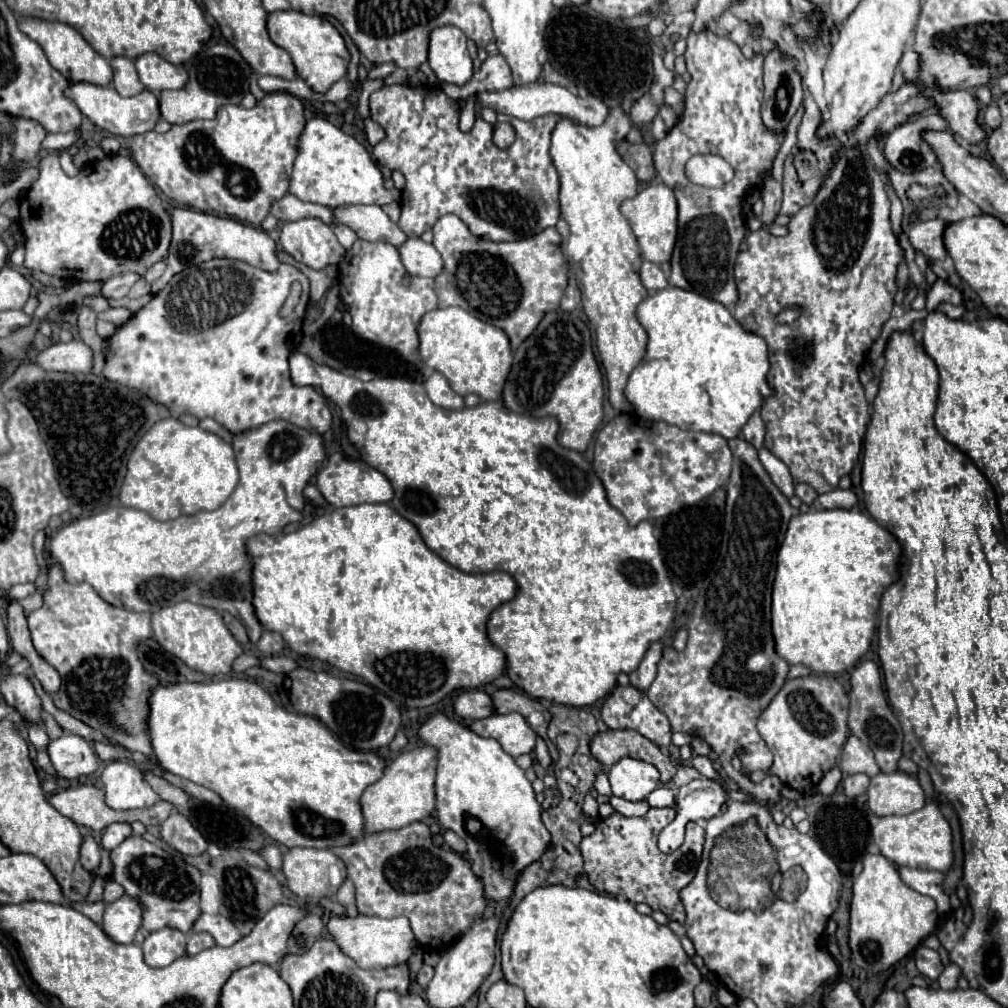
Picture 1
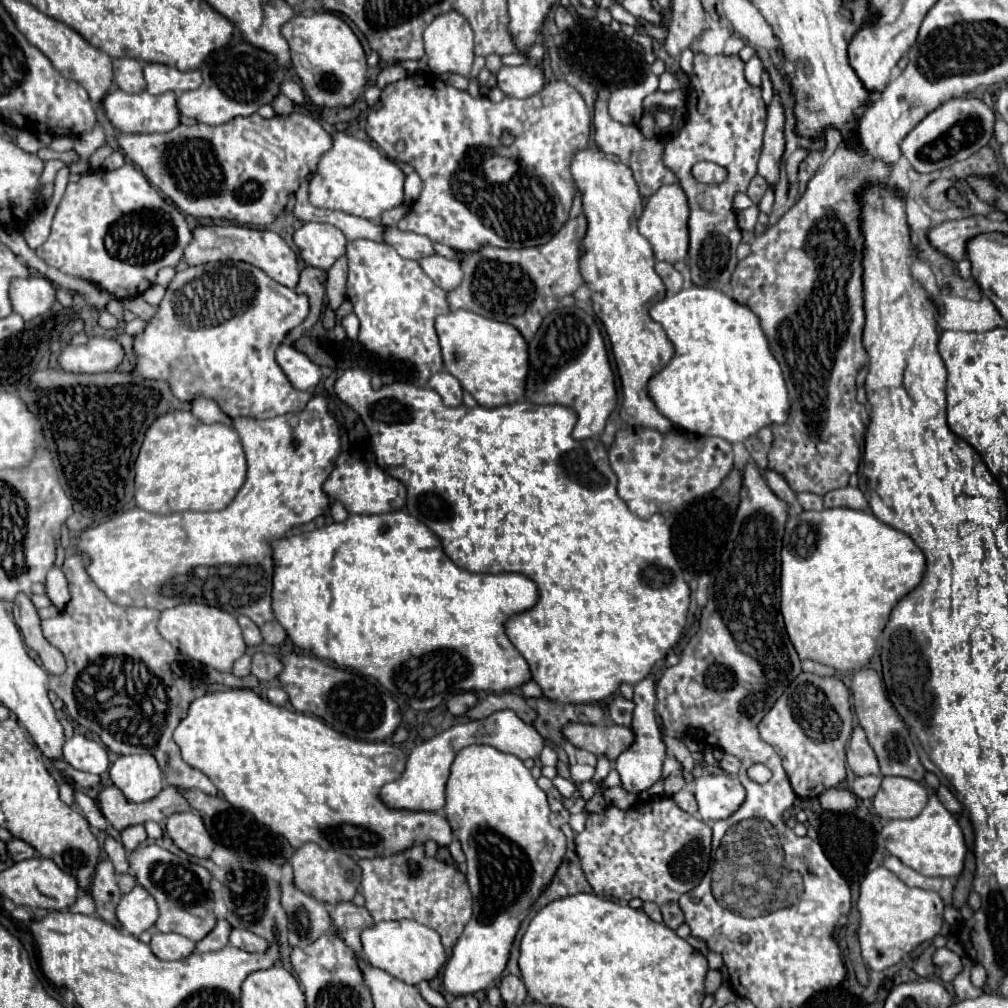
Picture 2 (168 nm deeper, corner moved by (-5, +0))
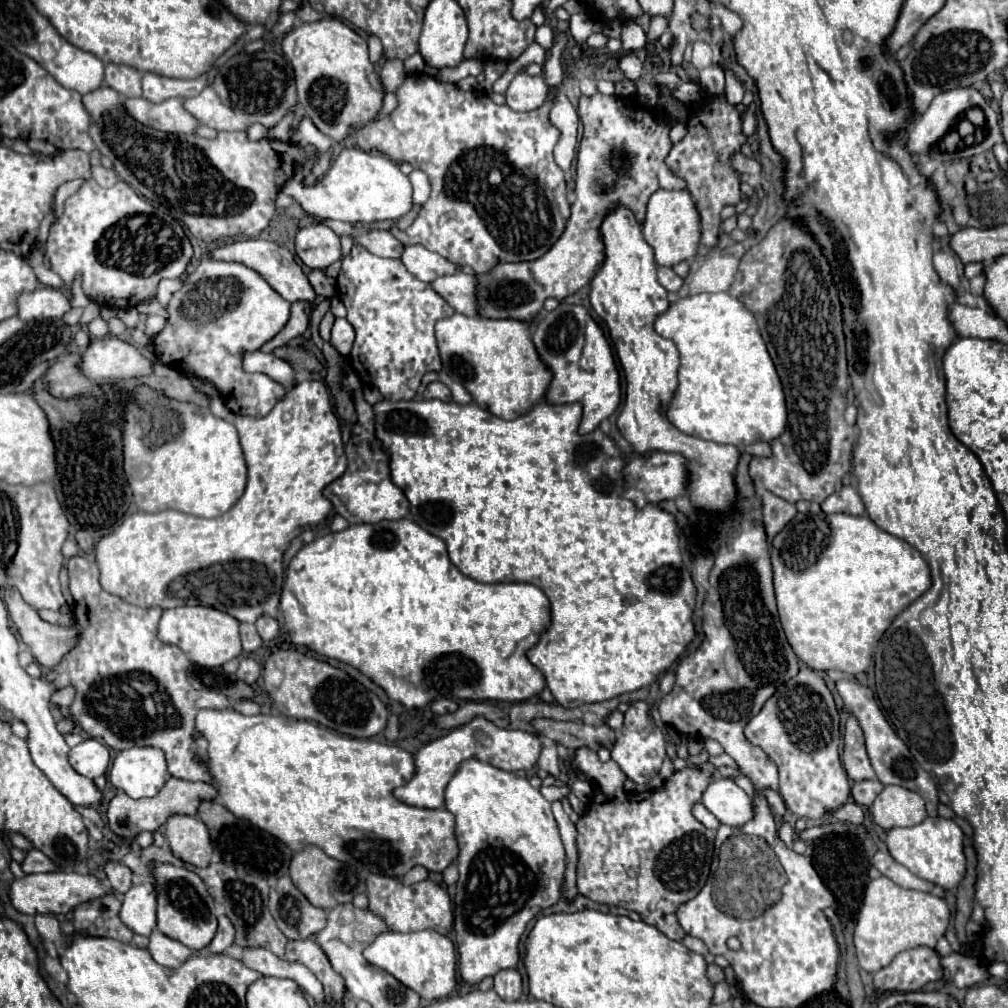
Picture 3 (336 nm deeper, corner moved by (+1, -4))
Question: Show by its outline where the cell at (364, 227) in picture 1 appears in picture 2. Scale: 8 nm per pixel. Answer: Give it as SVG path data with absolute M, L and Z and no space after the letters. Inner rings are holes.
M386 228L384 238L390 246L396 248L396 252L402 258L408 258L408 260L418 262L424 256L436 254L436 250L432 246L432 240L428 236L420 236L420 234L414 234L414 232L402 232L398 228Z

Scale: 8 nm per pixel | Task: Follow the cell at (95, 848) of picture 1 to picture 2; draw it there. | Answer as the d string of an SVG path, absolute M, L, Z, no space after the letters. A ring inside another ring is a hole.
M104 860L98 864L96 868L96 876L90 888L90 896L96 904L96 914L98 918L114 924L116 928L120 928L120 922L116 920L116 904L120 902L120 888L116 882L116 872L110 860Z

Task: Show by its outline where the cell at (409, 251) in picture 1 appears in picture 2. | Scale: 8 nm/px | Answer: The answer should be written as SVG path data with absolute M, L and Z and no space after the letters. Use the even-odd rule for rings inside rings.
M438 254L420 260L420 266L434 280L434 284L440 286L444 292L452 292L454 288L458 288L460 280L464 276L464 272L462 272L458 262L442 258Z

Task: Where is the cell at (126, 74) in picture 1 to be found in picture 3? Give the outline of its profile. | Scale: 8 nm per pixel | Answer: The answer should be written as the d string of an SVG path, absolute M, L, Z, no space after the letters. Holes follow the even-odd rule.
M106 64L106 84L114 88L124 98L138 98L142 96L142 74L132 66L120 64Z

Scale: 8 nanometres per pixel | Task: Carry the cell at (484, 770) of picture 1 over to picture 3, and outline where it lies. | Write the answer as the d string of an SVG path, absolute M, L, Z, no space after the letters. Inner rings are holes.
M476 758L464 760L446 786L444 808L456 818L456 842L460 850L456 858L460 878L456 882L454 896L454 942L458 950L458 974L464 984L476 986L486 976L494 976L496 972L512 968L518 962L518 942L526 930L526 924L544 908L554 906L560 898L566 856L550 802L536 788L532 788L526 778L514 772L500 770Z

